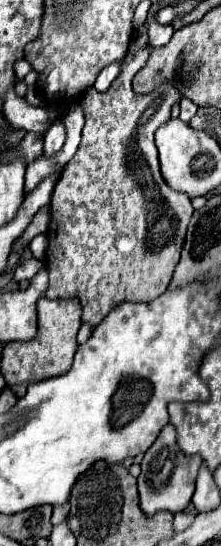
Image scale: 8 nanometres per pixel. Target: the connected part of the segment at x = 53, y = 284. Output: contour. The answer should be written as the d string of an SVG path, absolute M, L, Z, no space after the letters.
M124 65L122 67L122 73L116 77L116 81L110 85L108 91L100 93L96 91L94 87L90 87L80 105L84 109L84 115L86 115L86 125L82 129L82 141L80 141L80 147L76 151L76 155L66 163L66 167L62 169L60 177L58 177L58 183L54 187L54 193L52 193L52 201L50 201L50 227L48 227L48 249L46 249L46 261L48 261L48 273L50 273L50 285L48 285L48 291L46 291L46 297L48 299L70 299L70 297L76 297L80 299L82 303L82 323L88 323L92 329L96 329L104 317L116 309L118 305L130 301L130 303L150 303L154 301L156 297L160 297L170 279L172 279L172 273L174 273L174 267L180 259L180 251L182 251L182 245L184 245L184 237L186 237L186 227L190 223L190 217L194 213L192 205L190 205L190 197L186 193L178 193L178 191L172 191L168 189L166 181L162 179L160 175L160 167L158 167L158 151L156 151L156 145L154 145L154 133L160 125L164 125L168 119L170 119L170 111L172 107L182 99L184 95L180 95L178 87L176 87L176 81L162 81L156 85L154 91L146 93L146 95L138 95L130 89L130 65Z

